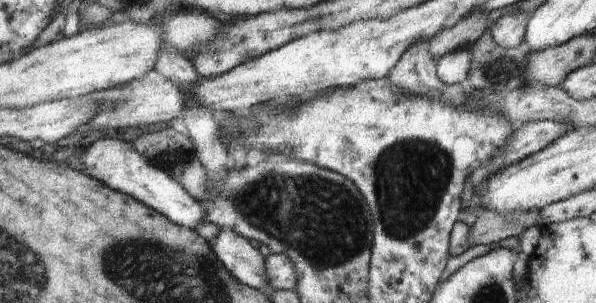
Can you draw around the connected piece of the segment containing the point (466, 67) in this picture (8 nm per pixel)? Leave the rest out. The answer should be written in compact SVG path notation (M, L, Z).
M458 49L445 54L437 61L438 78L447 85L465 85L471 69L471 49Z

